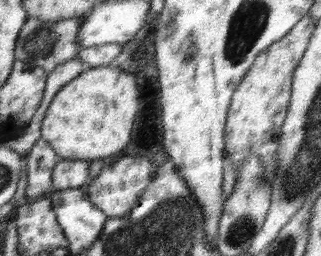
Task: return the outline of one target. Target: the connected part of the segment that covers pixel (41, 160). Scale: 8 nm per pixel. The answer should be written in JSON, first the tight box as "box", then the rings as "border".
{"box":[24,138,62,201],"border":[[[42,138],[32,146],[27,156],[24,163],[28,172],[25,194],[29,201],[44,199],[54,191],[51,187],[53,167],[62,158]]]}

